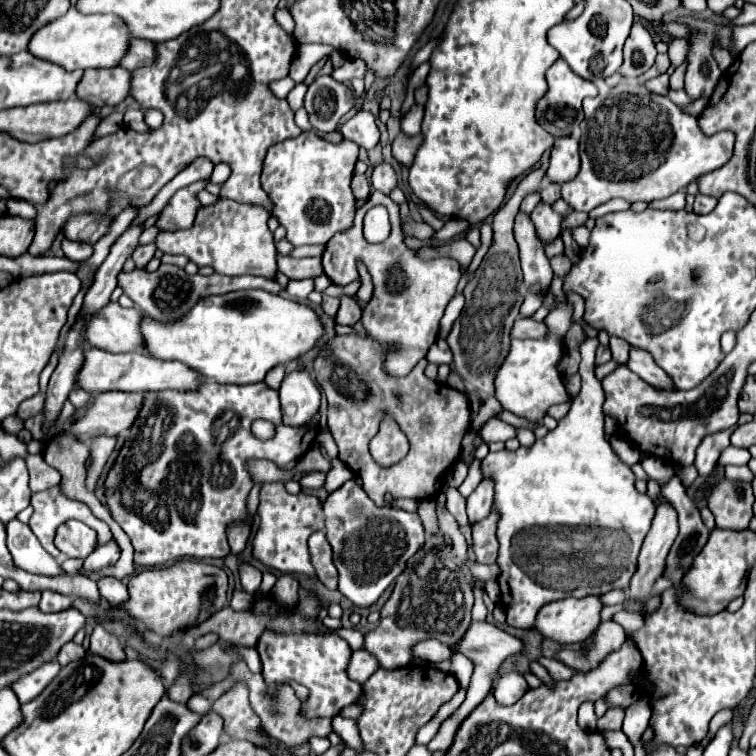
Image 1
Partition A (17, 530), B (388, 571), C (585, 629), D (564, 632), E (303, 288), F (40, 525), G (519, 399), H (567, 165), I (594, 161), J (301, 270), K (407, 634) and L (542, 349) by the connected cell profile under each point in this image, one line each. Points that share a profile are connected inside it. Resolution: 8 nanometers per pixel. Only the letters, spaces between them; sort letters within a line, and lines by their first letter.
A
B
C D
E
F
G L
H
I
J
K

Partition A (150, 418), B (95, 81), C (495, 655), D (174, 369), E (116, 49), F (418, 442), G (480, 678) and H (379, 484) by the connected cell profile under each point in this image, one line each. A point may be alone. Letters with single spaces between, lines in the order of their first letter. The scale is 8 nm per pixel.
A
B
C G
D
E
F H

